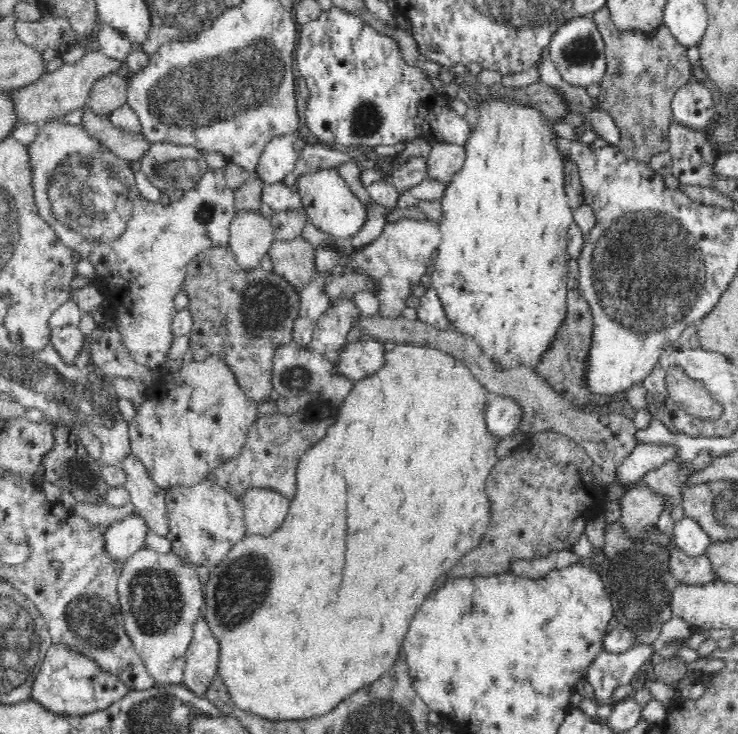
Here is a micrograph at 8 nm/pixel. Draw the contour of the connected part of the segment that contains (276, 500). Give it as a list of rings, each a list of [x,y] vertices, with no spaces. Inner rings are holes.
[[[250,487],[243,493],[243,508],[246,533],[268,536],[277,528],[288,514],[289,498],[275,490]]]

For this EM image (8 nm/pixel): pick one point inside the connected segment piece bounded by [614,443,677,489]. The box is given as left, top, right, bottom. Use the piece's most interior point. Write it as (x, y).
(642, 458)

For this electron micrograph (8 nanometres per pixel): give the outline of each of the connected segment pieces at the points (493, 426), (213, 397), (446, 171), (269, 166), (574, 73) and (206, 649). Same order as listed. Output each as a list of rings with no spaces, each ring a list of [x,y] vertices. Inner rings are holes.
[[[497,395],[496,400],[488,405],[485,414],[487,427],[500,441],[519,428],[523,411],[516,399]]]
[[[210,353],[206,360],[202,362],[192,362],[184,365],[179,371],[173,372],[170,376],[171,379],[166,380],[166,385],[160,385],[160,400],[157,402],[146,401],[140,410],[138,410],[132,422],[129,424],[129,443],[131,450],[134,450],[138,458],[144,463],[147,468],[148,474],[154,479],[154,482],[160,488],[173,487],[175,485],[192,486],[200,484],[204,478],[204,474],[212,470],[214,466],[218,466],[220,462],[227,461],[228,458],[237,457],[240,454],[240,449],[246,444],[250,427],[256,422],[260,416],[258,413],[257,403],[250,401],[247,394],[240,388],[239,382],[235,377],[234,372],[227,362],[220,358],[218,354]]]
[[[450,143],[432,144],[424,162],[426,178],[448,184],[464,162],[464,147]]]
[[[298,132],[271,138],[254,170],[262,184],[282,183],[294,170],[294,164],[305,145],[304,139]]]
[[[591,16],[566,18],[553,34],[546,54],[572,87],[586,89],[600,82],[605,72],[605,46],[601,32]]]
[[[206,620],[195,624],[195,639],[187,650],[182,684],[199,697],[205,694],[220,662],[220,643],[214,638]]]

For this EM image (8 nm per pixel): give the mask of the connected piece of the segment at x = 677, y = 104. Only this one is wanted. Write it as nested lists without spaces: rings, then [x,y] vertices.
[[[696,76],[674,92],[670,109],[680,125],[698,131],[704,130],[716,114],[712,92]]]

